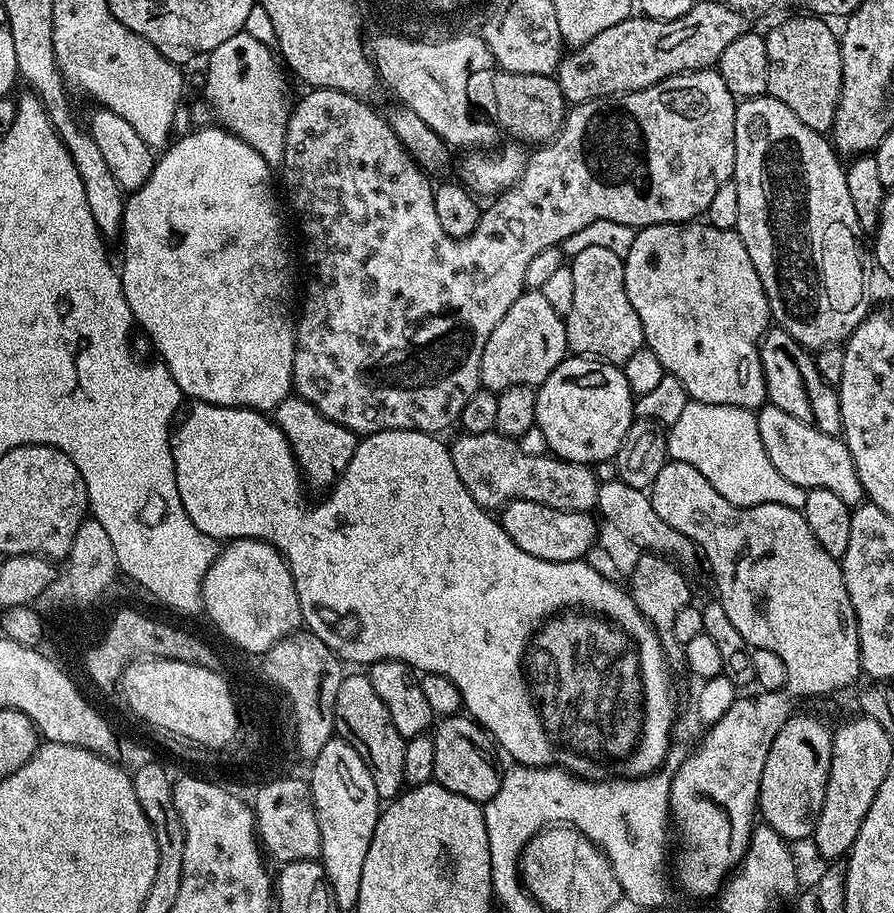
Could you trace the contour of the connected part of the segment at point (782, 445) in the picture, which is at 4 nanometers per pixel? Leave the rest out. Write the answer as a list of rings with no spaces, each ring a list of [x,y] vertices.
[[[770,402],[756,412],[756,421],[758,434],[762,434],[762,446],[766,446],[766,455],[770,457],[770,462],[774,462],[782,478],[790,478],[790,482],[805,490],[831,490],[849,506],[865,503],[864,487],[858,478],[854,458],[839,435],[827,436],[813,424],[794,418],[794,414],[786,414],[786,410],[778,410]]]

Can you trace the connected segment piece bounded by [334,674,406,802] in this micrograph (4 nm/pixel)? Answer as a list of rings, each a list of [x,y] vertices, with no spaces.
[[[345,675],[338,686],[338,698],[334,698],[334,722],[335,735],[354,746],[362,762],[366,762],[366,770],[370,770],[370,778],[374,778],[374,790],[380,795],[381,801],[395,800],[405,787],[406,738],[398,734],[394,722],[390,722],[390,710],[382,706],[382,698],[378,698],[367,675]]]

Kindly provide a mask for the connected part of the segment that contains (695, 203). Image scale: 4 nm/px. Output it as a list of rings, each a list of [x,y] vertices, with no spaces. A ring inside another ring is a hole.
[[[700,68],[696,72],[683,72],[677,76],[666,78],[662,82],[658,82],[654,86],[646,86],[646,90],[634,90],[627,92],[621,96],[603,96],[597,100],[587,100],[584,104],[577,104],[567,109],[567,116],[564,119],[564,124],[561,130],[557,133],[554,140],[545,143],[543,146],[537,147],[536,152],[527,157],[524,173],[520,179],[510,188],[504,189],[491,201],[489,208],[485,207],[480,214],[480,221],[477,228],[473,230],[468,237],[462,237],[460,240],[455,240],[446,235],[442,230],[442,226],[438,226],[438,213],[434,211],[434,188],[430,183],[429,177],[414,163],[408,151],[400,144],[400,139],[394,134],[394,130],[388,124],[387,119],[383,115],[379,116],[370,105],[359,96],[352,96],[349,92],[339,92],[333,88],[314,88],[305,91],[305,96],[300,101],[291,105],[288,113],[288,127],[284,129],[286,134],[286,142],[284,143],[284,163],[278,172],[278,180],[284,183],[284,192],[288,195],[288,204],[292,207],[292,212],[296,215],[296,224],[300,227],[300,236],[304,239],[304,264],[308,267],[308,281],[304,284],[304,301],[299,301],[298,304],[298,319],[294,324],[296,334],[296,349],[294,350],[294,366],[292,367],[292,386],[295,395],[300,396],[306,402],[310,402],[310,406],[317,408],[320,413],[326,418],[330,418],[334,422],[338,422],[338,426],[346,426],[351,432],[357,434],[371,434],[373,432],[384,432],[388,428],[394,430],[410,430],[411,432],[430,432],[433,434],[443,433],[443,428],[448,428],[451,424],[455,425],[460,419],[462,410],[466,406],[466,402],[470,402],[470,398],[476,391],[482,387],[480,383],[480,363],[482,362],[482,350],[486,350],[486,342],[490,339],[490,334],[494,334],[494,326],[498,326],[498,322],[502,322],[502,314],[506,314],[506,310],[510,310],[510,306],[514,306],[514,302],[526,290],[524,279],[526,278],[526,266],[530,266],[530,261],[539,254],[541,250],[554,248],[563,245],[563,240],[568,240],[571,236],[579,234],[583,228],[588,228],[591,224],[596,224],[599,220],[609,220],[612,224],[621,224],[624,228],[632,228],[631,230],[639,230],[646,226],[654,226],[655,224],[687,224],[695,221],[697,218],[703,217],[707,213],[710,201],[714,199],[715,192],[718,191],[718,186],[729,183],[734,174],[734,118],[736,117],[737,97],[730,94],[730,90],[726,90],[726,82],[722,82],[720,73],[712,68]]]

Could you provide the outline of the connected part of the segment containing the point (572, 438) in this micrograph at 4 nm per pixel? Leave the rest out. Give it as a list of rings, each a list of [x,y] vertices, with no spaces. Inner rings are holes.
[[[569,355],[536,388],[536,428],[548,443],[547,451],[561,460],[589,466],[597,466],[603,460],[611,461],[622,446],[633,419],[634,397],[624,377],[623,367],[606,364],[602,360]]]

